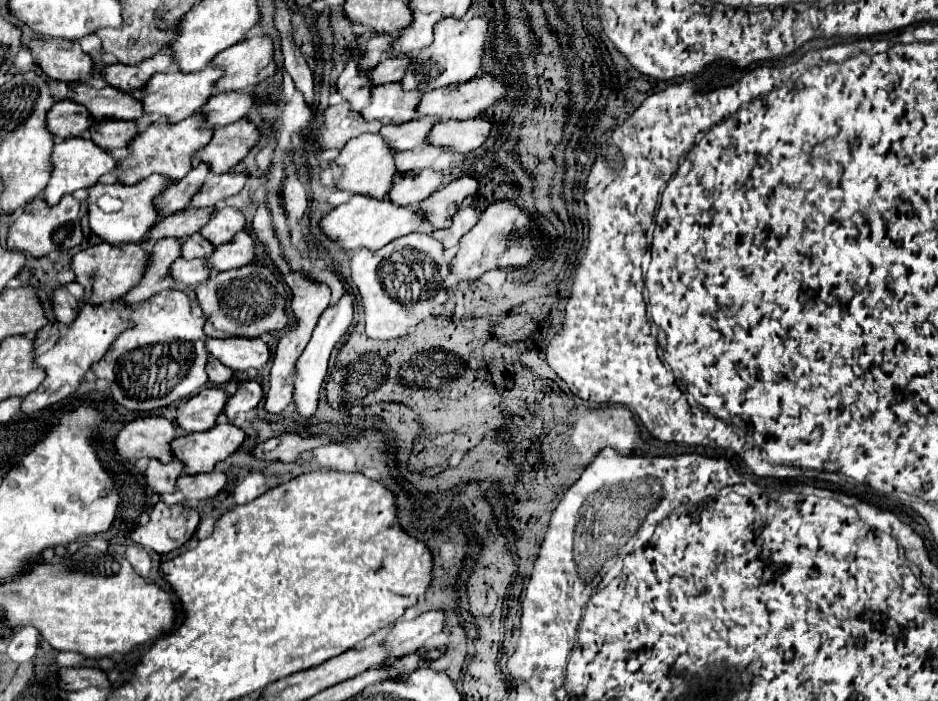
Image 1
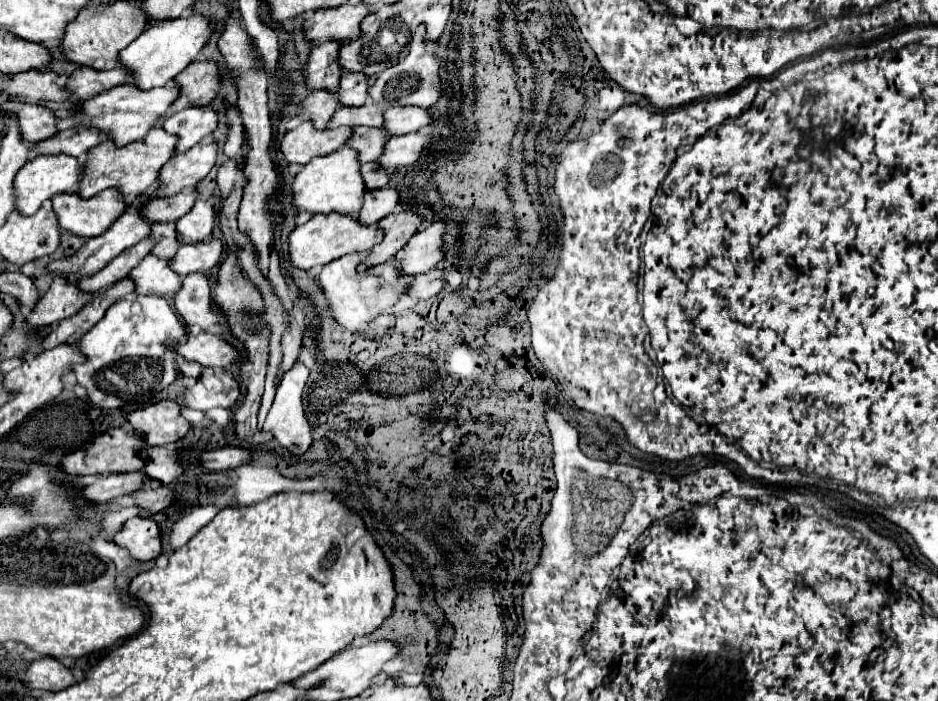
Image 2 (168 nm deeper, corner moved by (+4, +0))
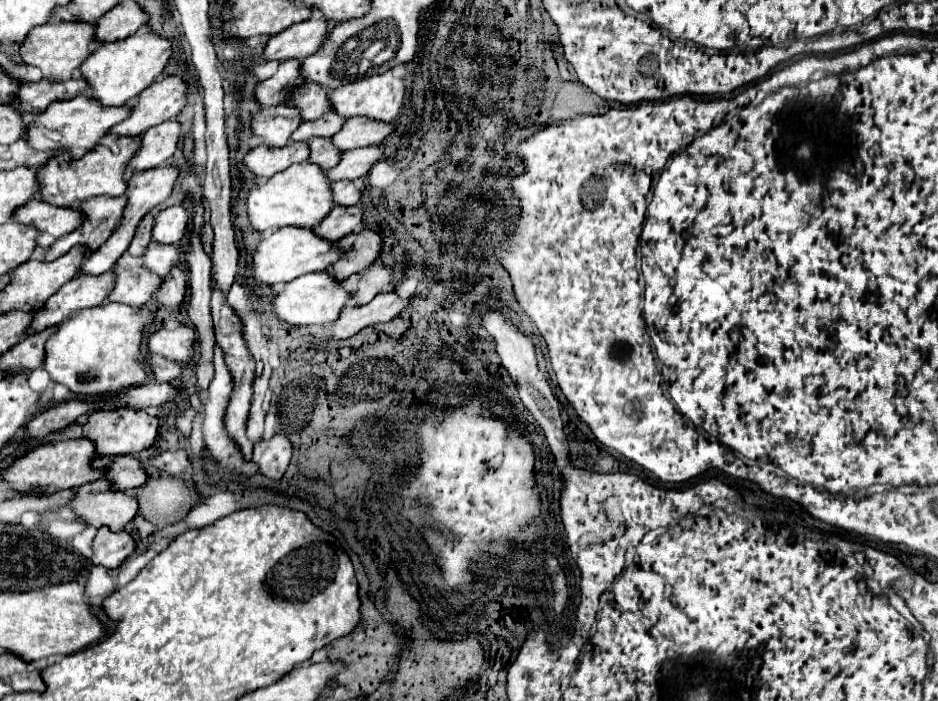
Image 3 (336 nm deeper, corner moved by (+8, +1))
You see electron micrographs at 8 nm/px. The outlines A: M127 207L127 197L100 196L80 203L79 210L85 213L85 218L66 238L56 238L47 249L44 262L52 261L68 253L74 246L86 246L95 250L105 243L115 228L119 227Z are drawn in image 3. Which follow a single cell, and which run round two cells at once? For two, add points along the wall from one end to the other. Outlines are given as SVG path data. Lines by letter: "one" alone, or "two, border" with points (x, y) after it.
A: one

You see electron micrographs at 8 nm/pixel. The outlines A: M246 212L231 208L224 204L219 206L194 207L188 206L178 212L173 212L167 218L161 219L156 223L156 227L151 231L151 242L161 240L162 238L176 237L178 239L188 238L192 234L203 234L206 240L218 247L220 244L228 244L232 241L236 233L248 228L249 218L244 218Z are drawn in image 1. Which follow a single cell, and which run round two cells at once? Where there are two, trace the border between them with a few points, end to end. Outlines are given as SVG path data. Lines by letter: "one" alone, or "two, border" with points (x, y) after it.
A: two, border (218, 206), (211, 215), (211, 218), (199, 230), (199, 233)

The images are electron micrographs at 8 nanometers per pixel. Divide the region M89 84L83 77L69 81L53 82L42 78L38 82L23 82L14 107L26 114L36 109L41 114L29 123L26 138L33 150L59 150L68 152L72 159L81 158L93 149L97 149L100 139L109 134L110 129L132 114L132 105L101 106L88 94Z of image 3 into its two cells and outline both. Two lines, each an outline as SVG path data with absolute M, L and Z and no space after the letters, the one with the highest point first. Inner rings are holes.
M83 77L69 79L69 81L53 82L48 78L42 78L38 82L23 82L14 107L26 114L31 109L45 111L48 105L56 101L66 101L80 94L88 93L89 84Z
M88 93L80 94L66 101L56 101L26 128L26 138L33 150L59 150L68 152L72 159L81 158L93 149L97 149L100 139L109 134L110 129L132 114L132 105L101 106Z

